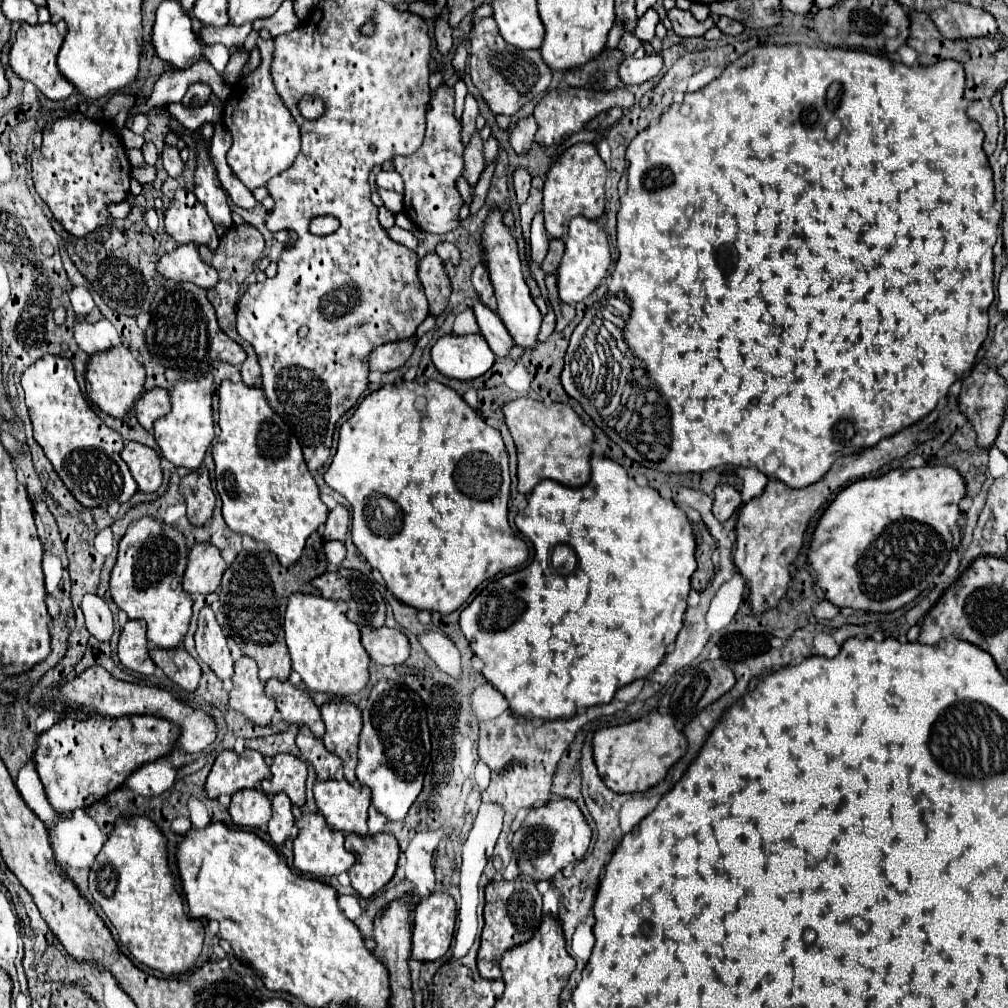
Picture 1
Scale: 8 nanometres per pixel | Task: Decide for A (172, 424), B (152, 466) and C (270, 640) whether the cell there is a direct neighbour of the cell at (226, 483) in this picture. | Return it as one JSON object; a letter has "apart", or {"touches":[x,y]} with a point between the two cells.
{"A":{"touches":[216,436]},"B":"apart","C":{"touches":[295,561]}}

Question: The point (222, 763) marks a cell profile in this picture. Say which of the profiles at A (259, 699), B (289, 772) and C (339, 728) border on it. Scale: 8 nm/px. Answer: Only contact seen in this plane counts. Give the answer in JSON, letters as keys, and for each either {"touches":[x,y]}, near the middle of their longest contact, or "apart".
{"A":"apart","B":{"touches":[267,777]},"C":"apart"}

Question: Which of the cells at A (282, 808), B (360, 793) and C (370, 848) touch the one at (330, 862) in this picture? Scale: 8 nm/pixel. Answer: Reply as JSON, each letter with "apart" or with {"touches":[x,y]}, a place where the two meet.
{"A":{"touches":[297,830]},"B":{"touches":[329,825]},"C":{"touches":[350,853]}}

